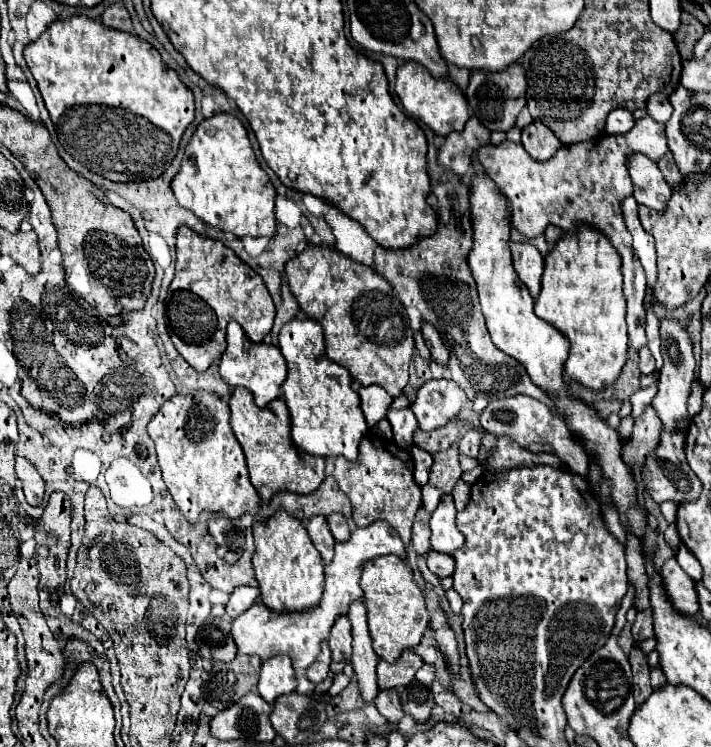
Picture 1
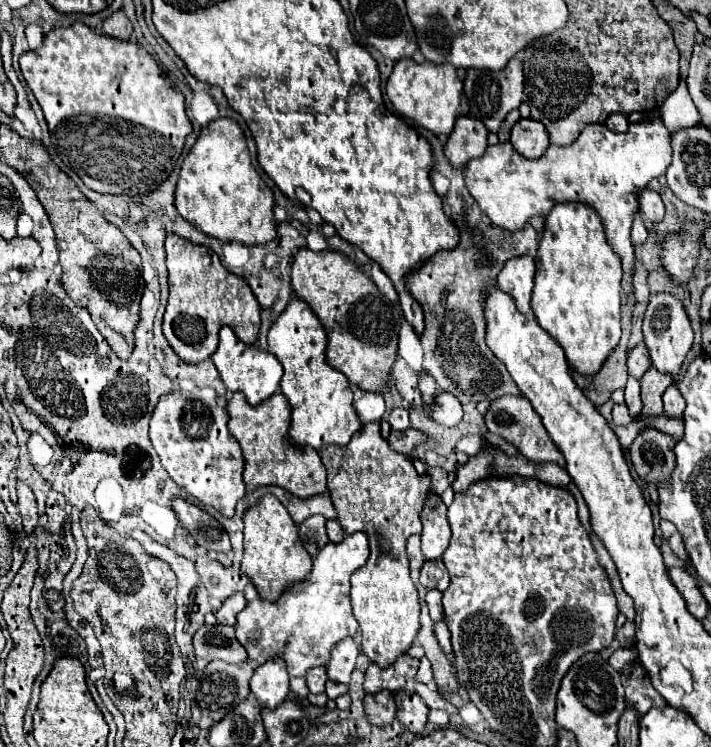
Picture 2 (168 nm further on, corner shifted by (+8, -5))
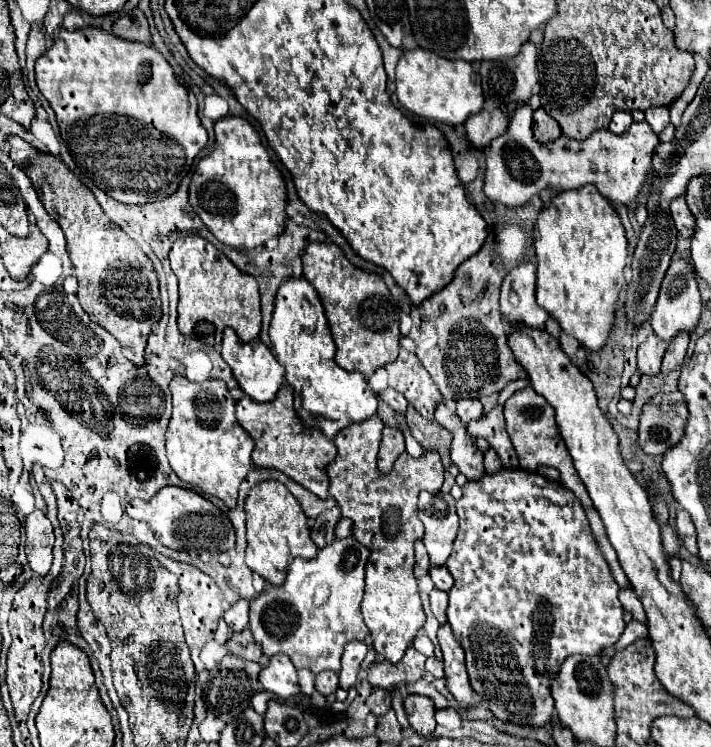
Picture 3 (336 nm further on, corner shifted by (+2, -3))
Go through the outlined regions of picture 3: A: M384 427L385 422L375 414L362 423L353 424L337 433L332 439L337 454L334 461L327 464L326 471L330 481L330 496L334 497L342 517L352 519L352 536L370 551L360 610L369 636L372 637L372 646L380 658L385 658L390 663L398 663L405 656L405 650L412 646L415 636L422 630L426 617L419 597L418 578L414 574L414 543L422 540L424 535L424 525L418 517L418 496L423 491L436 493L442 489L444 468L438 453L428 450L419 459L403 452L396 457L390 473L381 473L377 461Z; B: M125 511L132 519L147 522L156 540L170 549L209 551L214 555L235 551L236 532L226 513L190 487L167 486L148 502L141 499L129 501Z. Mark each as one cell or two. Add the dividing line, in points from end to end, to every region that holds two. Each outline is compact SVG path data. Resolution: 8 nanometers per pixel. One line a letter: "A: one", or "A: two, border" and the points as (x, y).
A: one
B: one

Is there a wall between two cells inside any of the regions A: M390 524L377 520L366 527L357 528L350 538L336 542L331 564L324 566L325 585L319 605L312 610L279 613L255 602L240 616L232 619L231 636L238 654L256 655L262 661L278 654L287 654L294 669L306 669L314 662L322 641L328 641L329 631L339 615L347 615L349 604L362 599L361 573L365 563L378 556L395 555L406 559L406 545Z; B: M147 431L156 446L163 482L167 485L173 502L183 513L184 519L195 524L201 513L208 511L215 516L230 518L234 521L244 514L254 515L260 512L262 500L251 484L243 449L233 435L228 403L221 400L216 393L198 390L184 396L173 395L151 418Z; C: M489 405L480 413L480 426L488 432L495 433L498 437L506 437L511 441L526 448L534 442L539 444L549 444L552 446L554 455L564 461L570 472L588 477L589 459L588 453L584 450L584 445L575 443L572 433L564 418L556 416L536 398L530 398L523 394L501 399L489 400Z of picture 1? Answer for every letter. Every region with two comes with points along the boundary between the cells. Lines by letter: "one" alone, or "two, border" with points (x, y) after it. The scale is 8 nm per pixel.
A: one
B: one
C: one

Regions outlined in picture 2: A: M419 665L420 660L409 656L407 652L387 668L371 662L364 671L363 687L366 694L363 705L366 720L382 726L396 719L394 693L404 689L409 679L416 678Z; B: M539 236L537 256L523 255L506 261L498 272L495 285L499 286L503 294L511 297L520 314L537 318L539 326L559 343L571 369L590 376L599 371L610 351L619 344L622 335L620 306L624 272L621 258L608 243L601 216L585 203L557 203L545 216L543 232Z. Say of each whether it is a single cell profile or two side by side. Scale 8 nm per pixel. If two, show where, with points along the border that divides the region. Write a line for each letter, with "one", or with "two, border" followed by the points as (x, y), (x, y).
A: two, border (366, 694), (384, 689), (389, 690), (393, 694)
B: two, border (534, 258), (535, 271), (530, 297), (530, 307), (533, 314)

